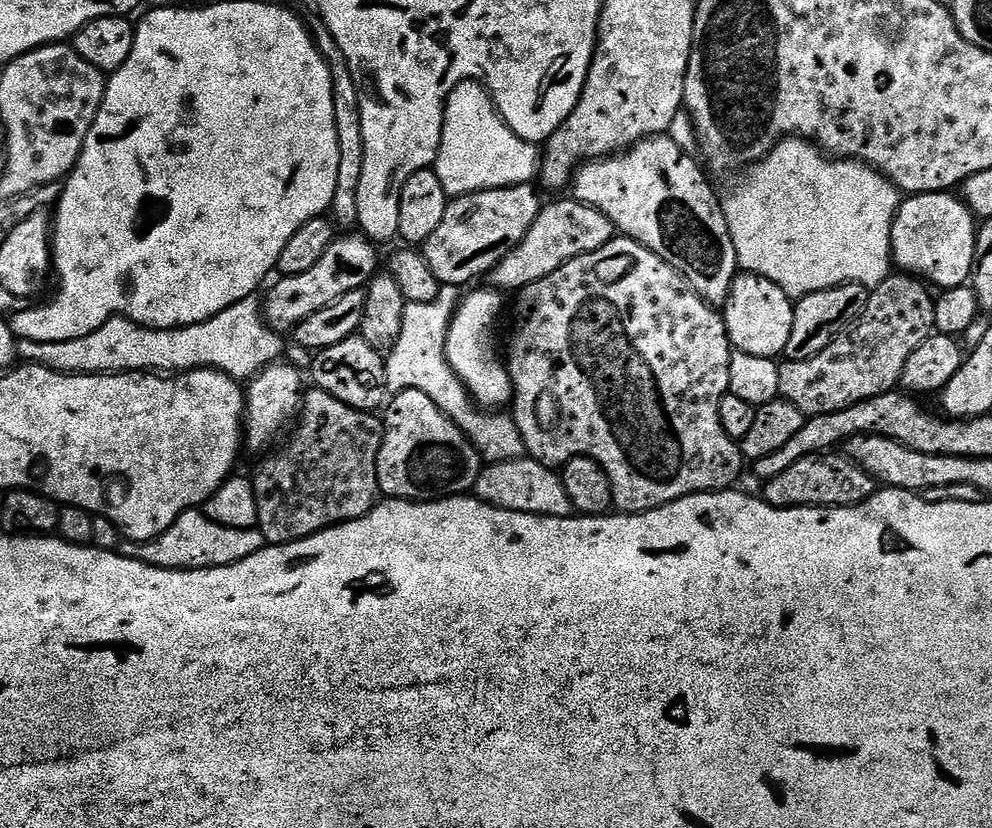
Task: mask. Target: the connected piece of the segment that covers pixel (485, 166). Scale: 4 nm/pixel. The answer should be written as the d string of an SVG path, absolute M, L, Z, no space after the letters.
M464 80L448 96L444 104L444 129L434 170L449 198L491 188L532 184L540 171L540 157L537 145L527 144L518 138L512 125L500 117L483 84Z

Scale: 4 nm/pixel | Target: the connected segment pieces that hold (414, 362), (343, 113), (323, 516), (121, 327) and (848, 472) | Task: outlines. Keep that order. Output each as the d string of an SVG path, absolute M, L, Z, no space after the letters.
M441 287L440 297L434 302L405 303L400 337L392 351L387 353L387 391L395 394L406 390L418 390L430 398L453 420L475 446L485 461L497 464L507 460L519 460L525 455L522 434L511 415L500 410L485 410L473 400L464 383L454 374L450 362L444 357L448 324L454 311L453 289Z
M312 10L312 13L306 16L306 27L312 41L316 43L316 48L322 54L332 79L334 122L338 130L338 186L334 186L330 216L341 229L348 230L351 229L348 227L356 224L358 218L358 182L362 182L362 162L366 162L366 146L362 142L360 91L354 82L354 74L350 74L350 62L346 54L342 54L342 46L338 46L334 34L324 25L319 11Z
M312 386L303 393L298 419L295 421L291 432L287 437L287 440L289 439L288 445L285 448L277 447L275 450L269 451L263 457L265 460L257 466L256 473L251 473L250 476L254 486L254 498L258 502L258 527L268 544L289 544L295 540L312 536L315 532L320 532L324 528L332 528L336 524L345 524L348 520L362 518L376 507L378 497L381 495L380 483L378 482L378 454L384 437L384 421L376 412L363 412L354 406L348 406L346 402L338 402L338 398L334 398L334 394L326 394L326 390Z
M249 298L238 302L234 306L230 306L226 310L222 310L222 314L214 314L214 318L210 318L206 322L198 322L194 326L186 326L185 328L144 328L140 324L128 320L124 316L111 316L104 325L98 330L94 330L94 334L86 334L86 338L74 338L66 342L34 342L33 340L20 340L18 344L18 356L21 361L29 364L40 364L44 368L49 368L55 372L66 372L69 374L111 374L113 372L150 372L156 374L179 374L182 372L192 372L196 368L213 368L216 372L225 372L227 376L231 376L233 380L247 382L253 376L257 376L259 372L268 364L277 363L281 359L280 356L284 352L284 344L281 333L275 332L272 327L264 320L262 315L262 304L259 299Z
M829 450L815 456L804 456L790 470L763 485L762 499L775 508L845 508L870 499L878 490L877 481L862 466L848 457Z

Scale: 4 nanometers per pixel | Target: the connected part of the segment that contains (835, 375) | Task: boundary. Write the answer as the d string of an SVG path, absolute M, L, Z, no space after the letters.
M912 274L896 275L888 275L881 284L869 291L862 314L843 332L838 333L830 346L826 346L826 350L809 360L785 359L780 364L780 396L798 406L806 418L818 414L834 414L838 410L846 410L846 406L854 406L858 402L897 391L902 370L906 370L910 354L914 354L914 350L918 350L918 346L922 346L922 342L929 340L936 332L936 301L933 293L928 293L929 285Z

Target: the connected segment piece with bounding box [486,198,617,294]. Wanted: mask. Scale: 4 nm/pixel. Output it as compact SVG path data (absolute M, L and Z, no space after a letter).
M575 198L556 200L553 204L545 203L538 218L534 218L534 226L526 230L526 238L522 238L522 242L518 242L518 246L514 246L514 250L510 250L510 254L506 254L506 258L502 258L492 268L486 277L487 283L501 293L515 294L534 282L542 282L542 278L554 274L558 266L582 254L600 250L616 235L616 227L610 222L610 218L606 218L606 214L602 214L602 210L594 206L583 204Z

